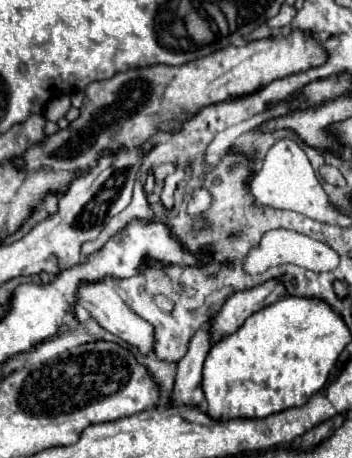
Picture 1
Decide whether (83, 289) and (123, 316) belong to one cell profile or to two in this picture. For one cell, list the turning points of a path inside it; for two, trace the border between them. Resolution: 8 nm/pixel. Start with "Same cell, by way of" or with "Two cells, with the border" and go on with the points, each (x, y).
Same cell, by way of (104, 299)

